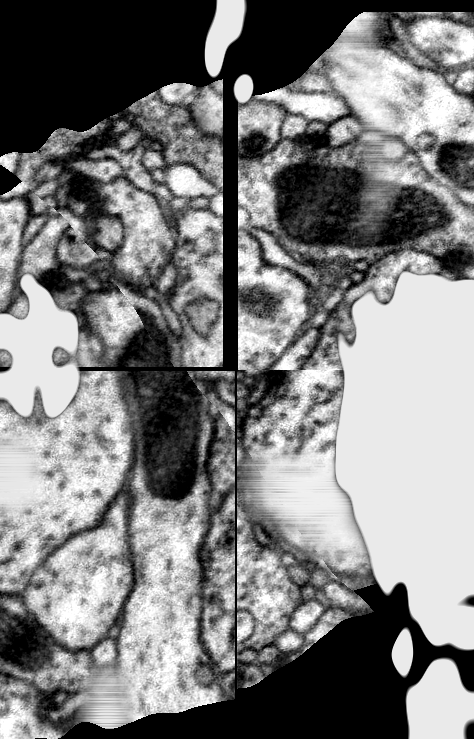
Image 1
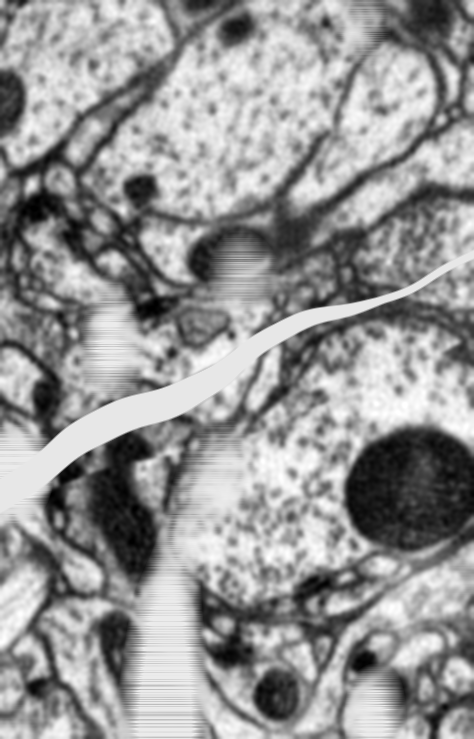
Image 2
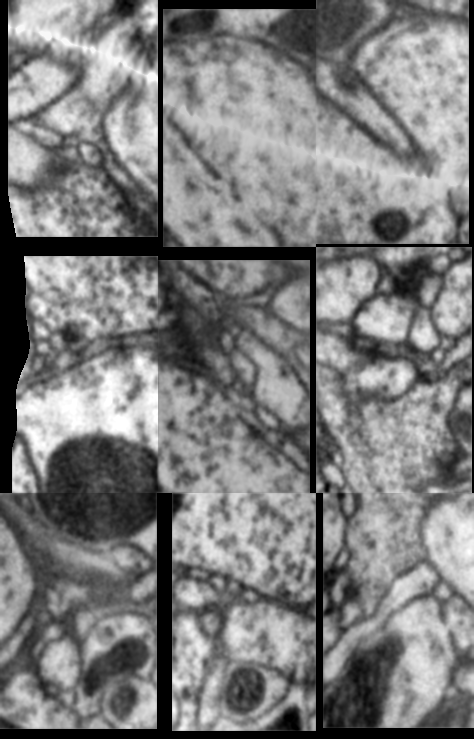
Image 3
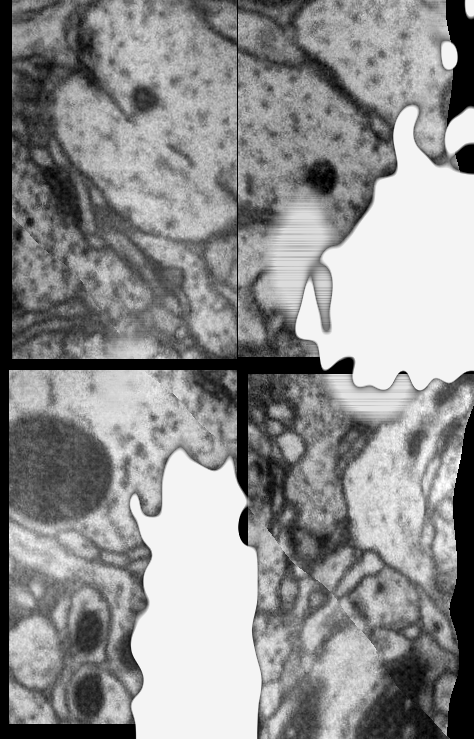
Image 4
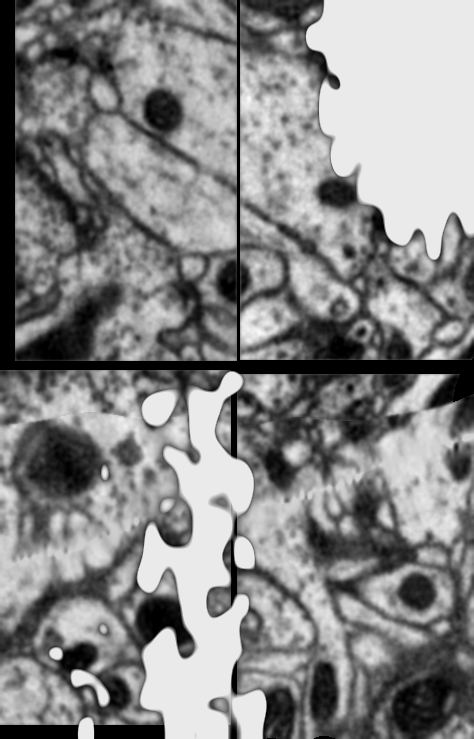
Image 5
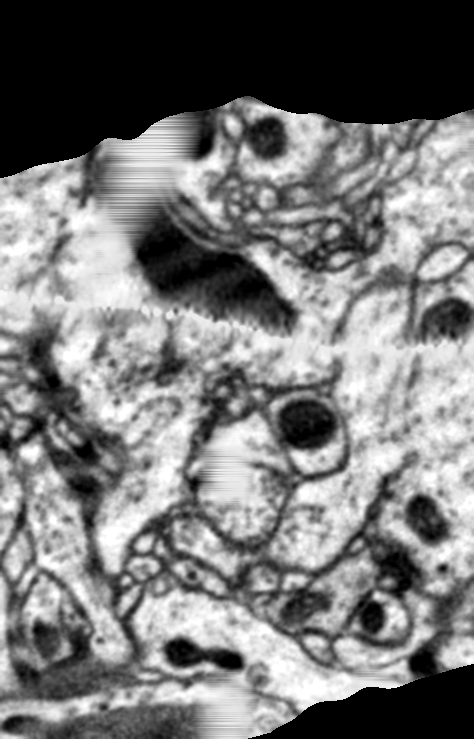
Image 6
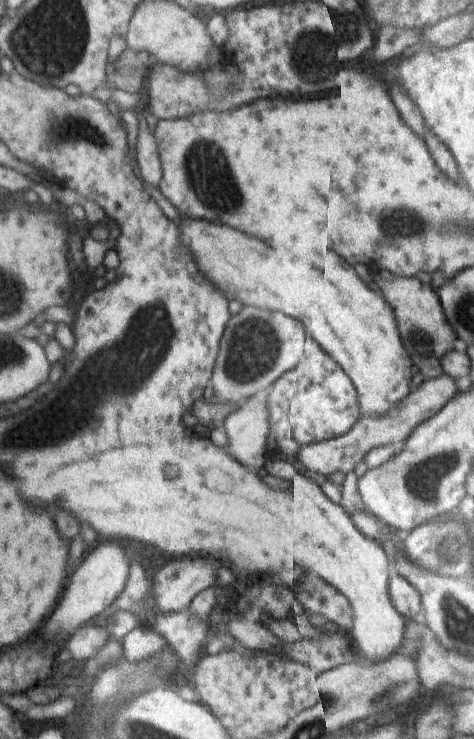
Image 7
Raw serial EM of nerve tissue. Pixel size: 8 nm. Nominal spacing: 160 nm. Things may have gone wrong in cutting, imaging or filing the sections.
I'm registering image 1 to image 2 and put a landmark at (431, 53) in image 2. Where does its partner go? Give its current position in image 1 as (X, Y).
(56, 633)

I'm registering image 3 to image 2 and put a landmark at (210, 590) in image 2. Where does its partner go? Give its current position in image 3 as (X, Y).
(311, 585)

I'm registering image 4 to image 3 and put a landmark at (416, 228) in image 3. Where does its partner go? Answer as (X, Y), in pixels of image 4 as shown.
(336, 179)

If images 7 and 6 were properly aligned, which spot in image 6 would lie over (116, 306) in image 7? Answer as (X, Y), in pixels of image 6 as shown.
(295, 276)

